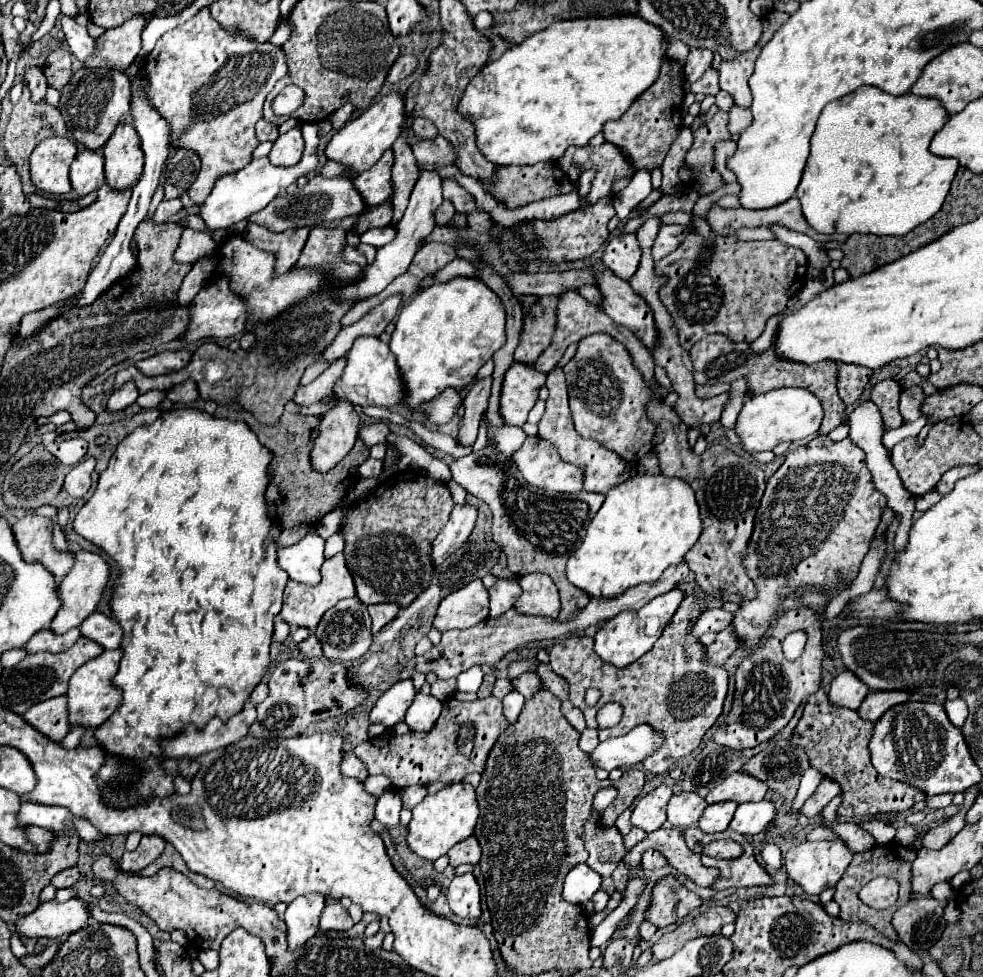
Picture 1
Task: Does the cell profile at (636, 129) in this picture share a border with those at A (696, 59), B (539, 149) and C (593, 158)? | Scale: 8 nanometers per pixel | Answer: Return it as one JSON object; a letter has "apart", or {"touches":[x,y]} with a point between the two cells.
{"A":{"touches":[684,74]},"B":{"touches":[636,97]},"C":{"touches":[626,158]}}

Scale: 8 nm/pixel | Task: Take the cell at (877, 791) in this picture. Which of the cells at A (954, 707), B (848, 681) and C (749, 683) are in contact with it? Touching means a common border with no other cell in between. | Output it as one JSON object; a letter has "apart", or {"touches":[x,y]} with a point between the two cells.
{"A":"apart","B":{"touches":[838,705]},"C":{"touches":[812,693]}}

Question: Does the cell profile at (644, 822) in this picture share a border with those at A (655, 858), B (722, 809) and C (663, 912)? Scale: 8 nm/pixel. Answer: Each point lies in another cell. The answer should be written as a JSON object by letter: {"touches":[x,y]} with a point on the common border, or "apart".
{"A":"apart","B":"apart","C":"apart"}

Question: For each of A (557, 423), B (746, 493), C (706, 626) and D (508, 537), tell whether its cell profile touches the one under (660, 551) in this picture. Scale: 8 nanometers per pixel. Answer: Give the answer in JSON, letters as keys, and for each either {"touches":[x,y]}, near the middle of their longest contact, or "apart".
{"A":{"touches":[622,481]},"B":{"touches":[696,502]},"C":"apart","D":{"touches":[575,551]}}

